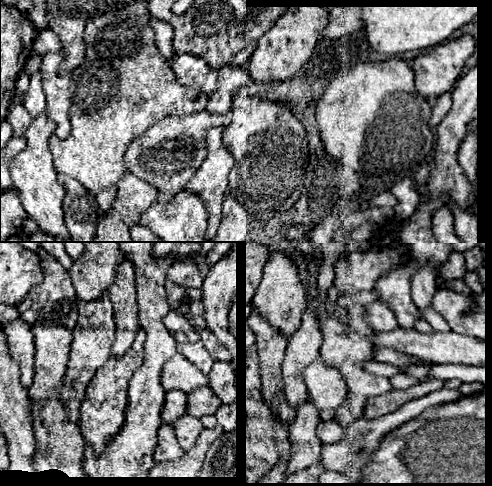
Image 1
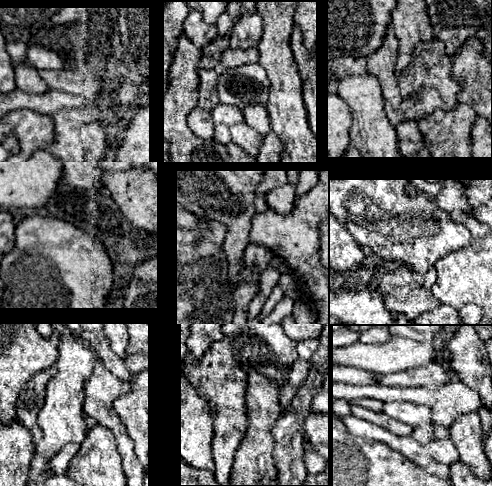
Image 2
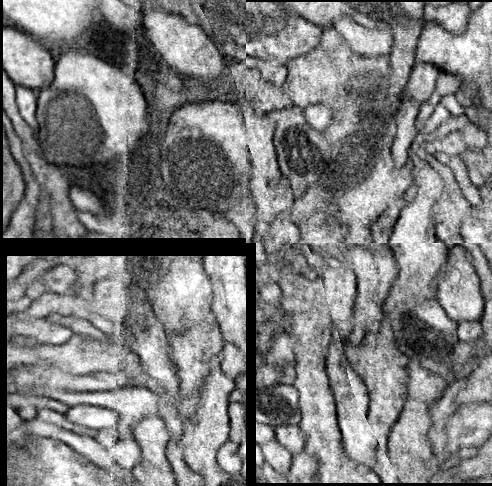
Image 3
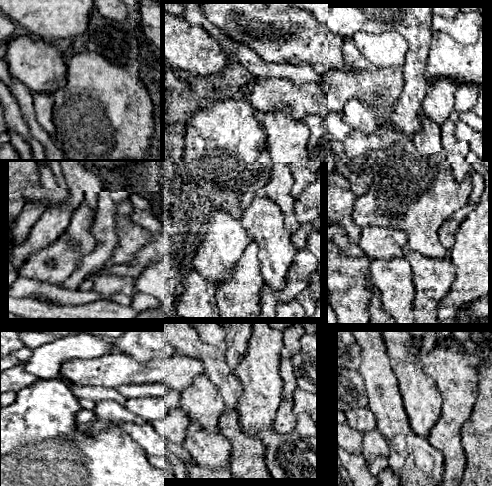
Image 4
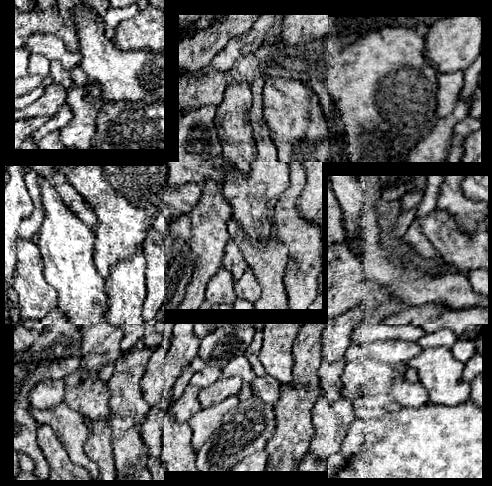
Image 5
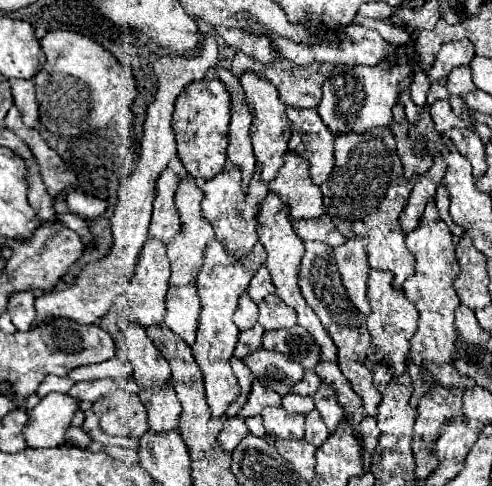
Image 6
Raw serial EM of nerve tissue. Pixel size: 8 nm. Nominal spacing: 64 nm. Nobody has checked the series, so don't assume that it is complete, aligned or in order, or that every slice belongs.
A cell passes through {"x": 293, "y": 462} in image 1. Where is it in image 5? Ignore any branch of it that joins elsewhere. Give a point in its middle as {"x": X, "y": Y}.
{"x": 328, "y": 346}

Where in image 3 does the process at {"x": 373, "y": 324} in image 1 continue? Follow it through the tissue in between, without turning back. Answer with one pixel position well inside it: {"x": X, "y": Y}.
{"x": 41, "y": 332}

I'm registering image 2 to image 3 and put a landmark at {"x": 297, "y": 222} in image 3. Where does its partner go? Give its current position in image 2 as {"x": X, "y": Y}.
{"x": 451, "y": 75}

